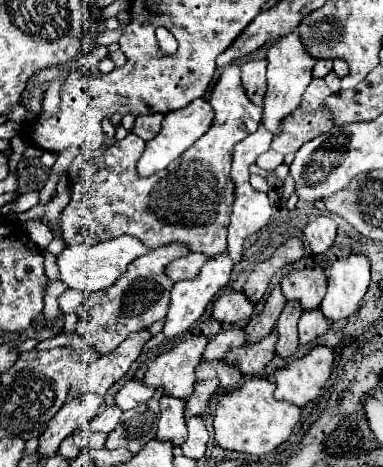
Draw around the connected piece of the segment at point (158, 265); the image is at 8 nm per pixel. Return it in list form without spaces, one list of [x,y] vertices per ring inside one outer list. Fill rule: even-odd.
[[[170,243],[168,247],[158,247],[148,251],[146,255],[134,259],[130,267],[116,279],[114,285],[110,285],[104,291],[90,293],[84,303],[78,307],[78,323],[76,331],[78,335],[92,345],[100,355],[112,353],[130,333],[148,329],[152,323],[162,319],[170,305],[170,289],[172,281],[164,275],[164,267],[178,259],[188,255],[190,249],[184,243]]]

